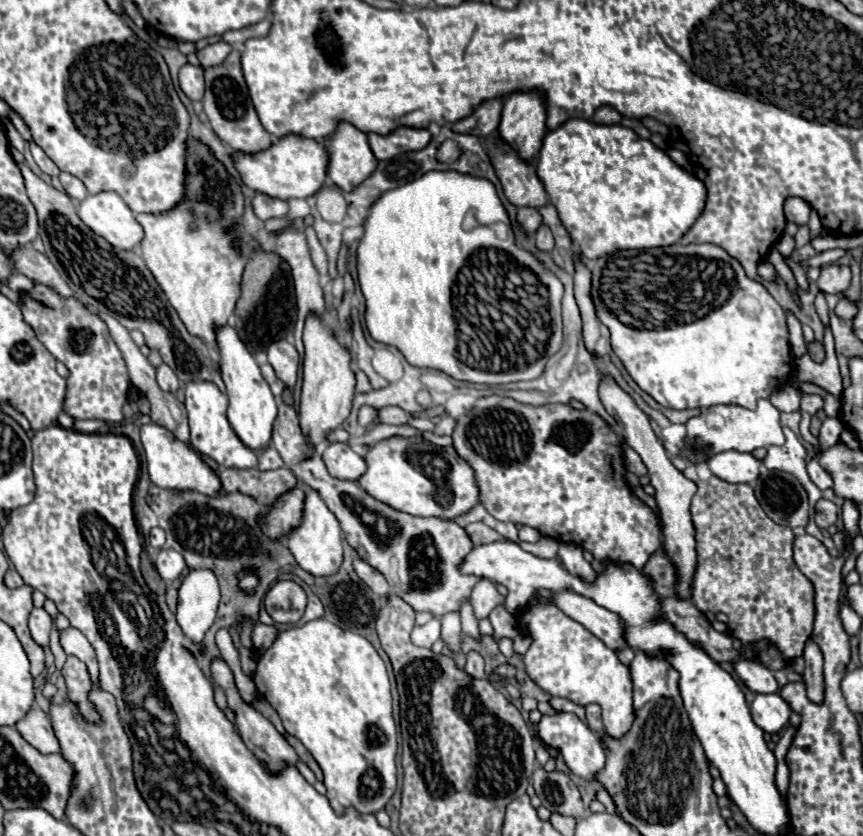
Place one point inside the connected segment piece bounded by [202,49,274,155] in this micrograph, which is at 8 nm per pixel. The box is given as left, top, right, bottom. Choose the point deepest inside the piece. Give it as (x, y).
(229, 108)

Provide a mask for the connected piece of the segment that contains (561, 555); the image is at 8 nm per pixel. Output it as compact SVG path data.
M560 543L558 545L558 559L562 561L562 565L570 573L574 573L578 577L584 577L586 581L592 581L596 577L592 565L582 555L582 549L578 545L574 545L574 543Z

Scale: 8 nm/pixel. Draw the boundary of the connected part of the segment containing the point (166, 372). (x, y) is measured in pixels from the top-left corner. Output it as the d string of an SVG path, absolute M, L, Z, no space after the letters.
M162 363L162 365L156 367L156 381L158 381L158 385L160 385L162 391L170 391L170 393L176 393L176 389L180 385L178 377L174 375L174 371L166 363Z

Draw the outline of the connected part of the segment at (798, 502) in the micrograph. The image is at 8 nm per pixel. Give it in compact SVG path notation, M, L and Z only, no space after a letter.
M760 469L760 477L750 483L766 515L780 525L808 525L808 495L800 481L784 471Z

